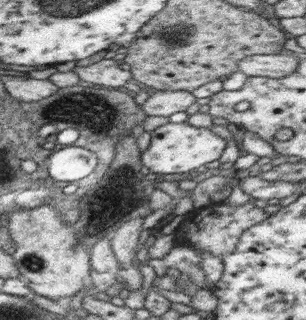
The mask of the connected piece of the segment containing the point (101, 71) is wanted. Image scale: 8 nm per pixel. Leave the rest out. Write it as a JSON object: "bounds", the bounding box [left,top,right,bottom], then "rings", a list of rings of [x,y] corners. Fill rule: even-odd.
{"bounds":[71,58,132,89],"rings":[[[103,58],[88,66],[75,66],[71,71],[83,82],[112,89],[124,87],[125,83],[132,78],[130,71],[121,69],[113,58]]]}

